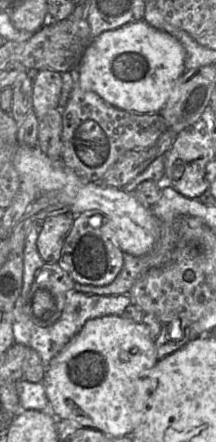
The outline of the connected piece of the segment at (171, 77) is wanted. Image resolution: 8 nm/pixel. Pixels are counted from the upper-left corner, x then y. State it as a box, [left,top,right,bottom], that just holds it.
[79,19,185,113]

